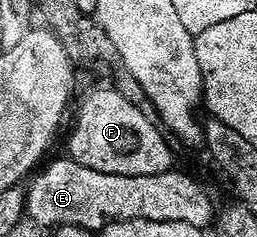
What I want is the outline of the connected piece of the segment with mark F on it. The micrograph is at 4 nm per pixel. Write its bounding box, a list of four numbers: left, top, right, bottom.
[69,87,175,177]

